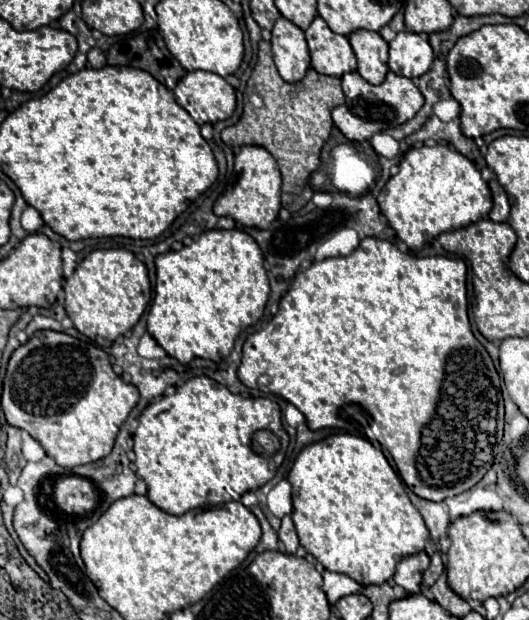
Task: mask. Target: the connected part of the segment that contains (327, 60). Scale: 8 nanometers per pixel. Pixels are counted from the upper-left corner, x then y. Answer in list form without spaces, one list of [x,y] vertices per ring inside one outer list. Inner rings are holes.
[[[316,16],[306,30],[306,42],[310,50],[312,68],[328,76],[344,76],[344,72],[356,70],[356,56],[346,36],[336,34],[328,24]]]

